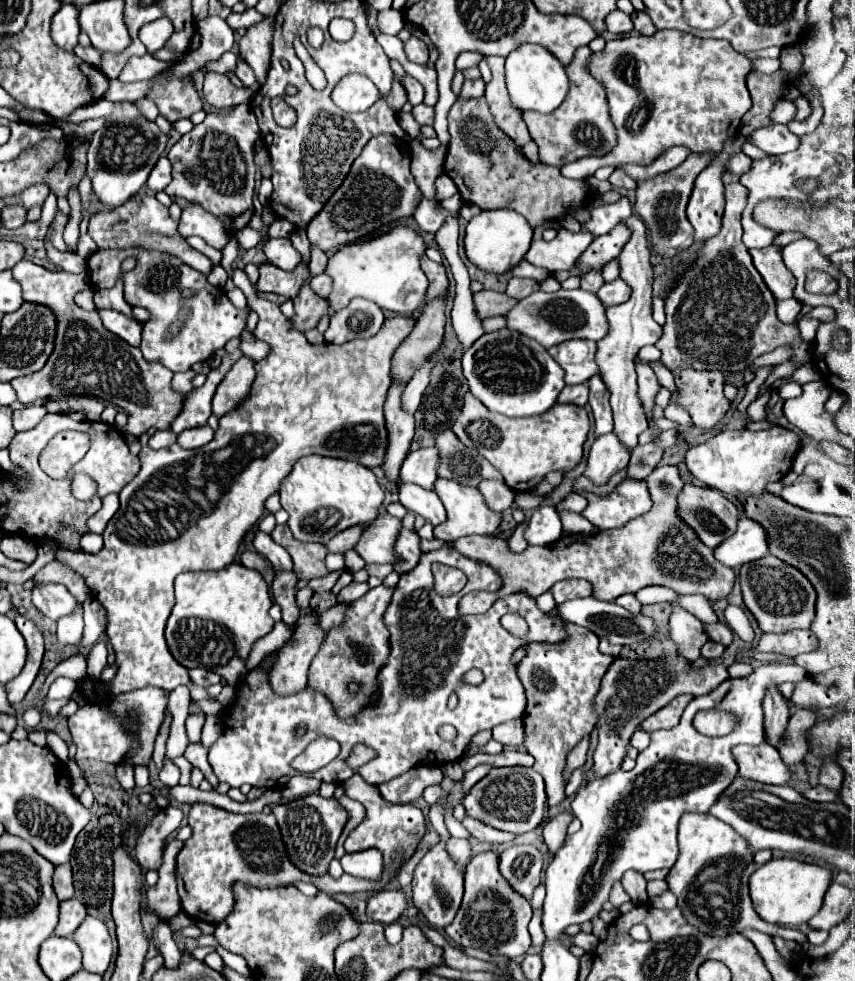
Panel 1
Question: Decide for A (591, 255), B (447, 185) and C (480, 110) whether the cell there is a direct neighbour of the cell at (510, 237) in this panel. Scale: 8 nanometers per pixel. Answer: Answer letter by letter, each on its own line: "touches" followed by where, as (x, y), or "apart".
A: apart
B: apart
C: touches (514, 211)

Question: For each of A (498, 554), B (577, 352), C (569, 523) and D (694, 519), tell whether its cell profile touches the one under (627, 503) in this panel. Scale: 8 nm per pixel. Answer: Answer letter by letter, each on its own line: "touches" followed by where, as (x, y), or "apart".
A: touches (637, 515)
B: apart
C: touches (590, 522)
D: apart

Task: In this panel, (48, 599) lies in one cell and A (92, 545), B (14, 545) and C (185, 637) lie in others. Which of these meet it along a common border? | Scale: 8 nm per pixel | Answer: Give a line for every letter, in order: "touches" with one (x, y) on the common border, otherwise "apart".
A: apart
B: apart
C: apart

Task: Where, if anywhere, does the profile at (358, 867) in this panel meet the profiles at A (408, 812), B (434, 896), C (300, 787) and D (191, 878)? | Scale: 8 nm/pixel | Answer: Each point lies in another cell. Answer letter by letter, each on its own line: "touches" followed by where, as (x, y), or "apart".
A: touches (371, 848)
B: apart
C: apart
D: touches (363, 877)

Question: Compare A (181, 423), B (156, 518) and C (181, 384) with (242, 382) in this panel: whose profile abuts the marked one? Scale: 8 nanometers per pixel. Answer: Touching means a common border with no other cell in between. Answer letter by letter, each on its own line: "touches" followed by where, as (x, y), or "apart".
A: touches (220, 383)
B: touches (247, 397)
C: apart

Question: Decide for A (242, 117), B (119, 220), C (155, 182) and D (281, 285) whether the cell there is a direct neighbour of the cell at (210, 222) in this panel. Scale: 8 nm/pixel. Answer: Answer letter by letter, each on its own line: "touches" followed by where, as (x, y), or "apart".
A: touches (214, 215)
B: touches (179, 231)
C: apart
D: apart

